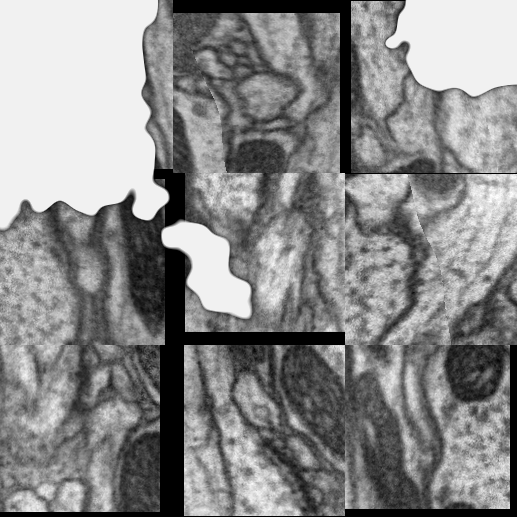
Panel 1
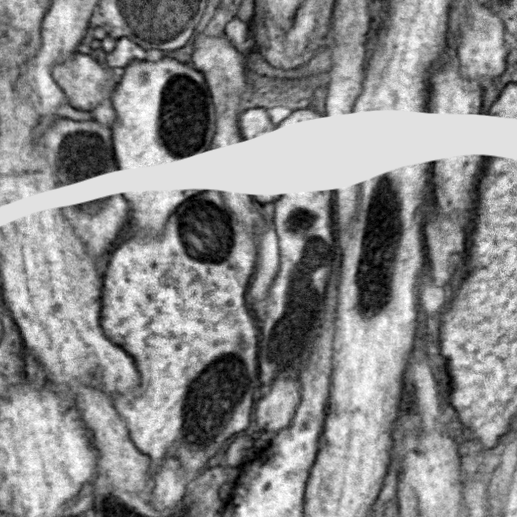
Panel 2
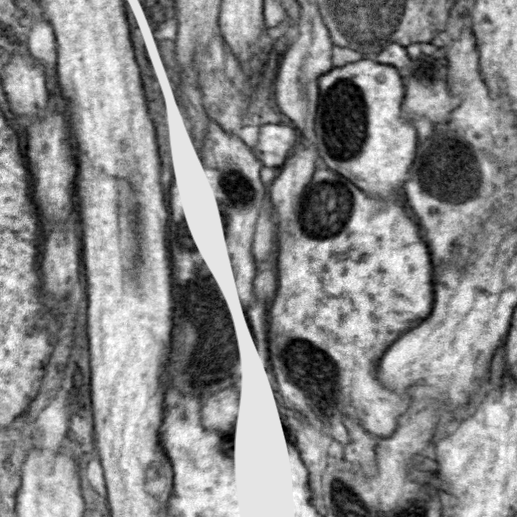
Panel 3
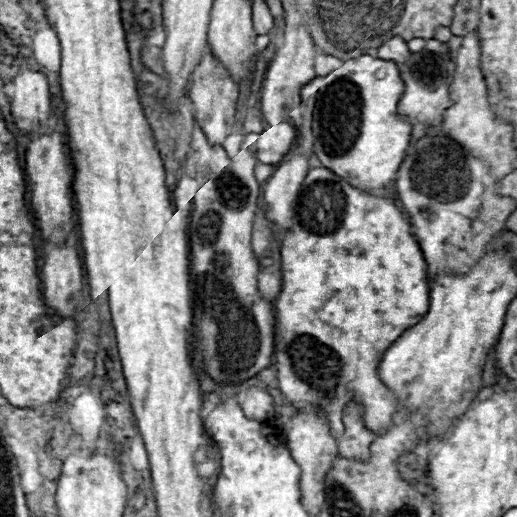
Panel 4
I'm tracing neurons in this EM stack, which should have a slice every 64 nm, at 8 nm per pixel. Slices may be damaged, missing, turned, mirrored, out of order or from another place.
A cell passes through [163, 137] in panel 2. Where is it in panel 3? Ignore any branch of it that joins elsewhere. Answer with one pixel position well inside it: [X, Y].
[364, 133]

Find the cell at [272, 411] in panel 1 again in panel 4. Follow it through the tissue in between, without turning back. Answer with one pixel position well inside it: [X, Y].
[259, 407]

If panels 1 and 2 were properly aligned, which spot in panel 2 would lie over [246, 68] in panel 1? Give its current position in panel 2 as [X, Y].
[95, 52]

